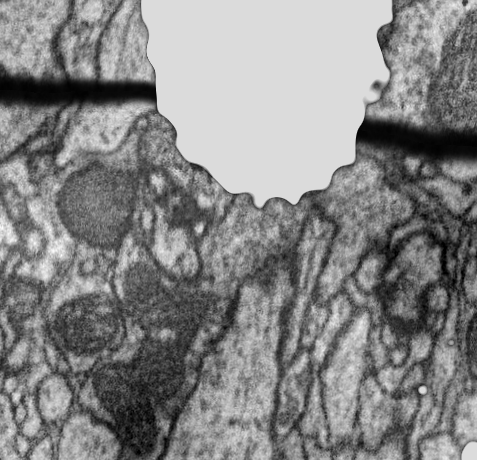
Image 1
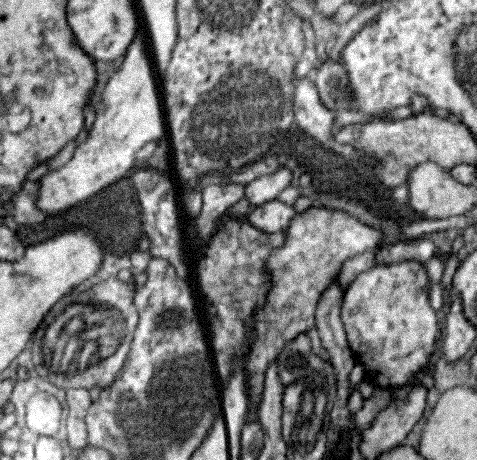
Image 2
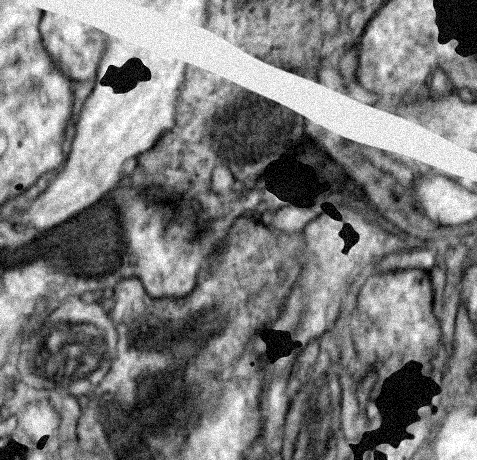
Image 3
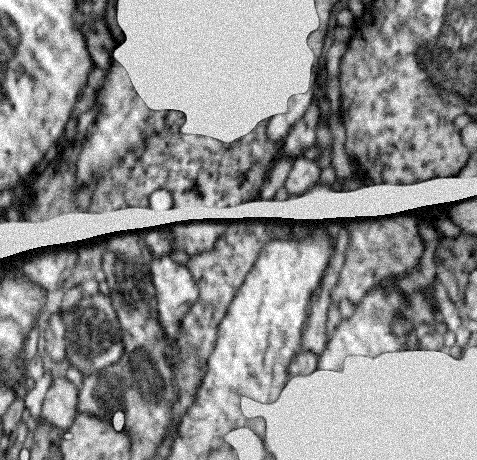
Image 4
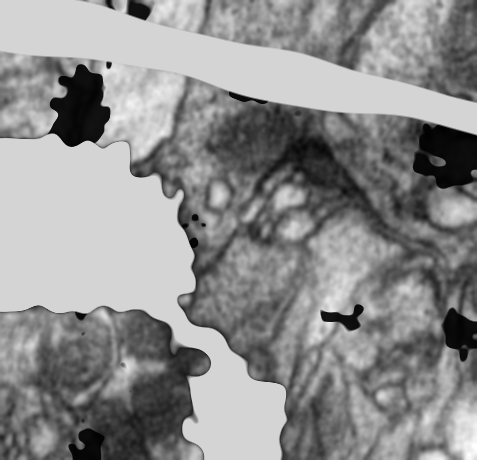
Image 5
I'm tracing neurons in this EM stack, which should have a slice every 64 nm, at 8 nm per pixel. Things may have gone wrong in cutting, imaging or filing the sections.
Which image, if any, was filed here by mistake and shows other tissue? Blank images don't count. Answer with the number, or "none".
none

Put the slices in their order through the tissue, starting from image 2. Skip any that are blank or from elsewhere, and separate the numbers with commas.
2, 3, 5, 1, 4

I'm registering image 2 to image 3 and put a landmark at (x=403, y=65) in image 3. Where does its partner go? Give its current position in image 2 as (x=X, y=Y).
(x=383, y=88)

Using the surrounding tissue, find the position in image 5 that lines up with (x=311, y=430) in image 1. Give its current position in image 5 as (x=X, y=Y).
(x=305, y=459)

